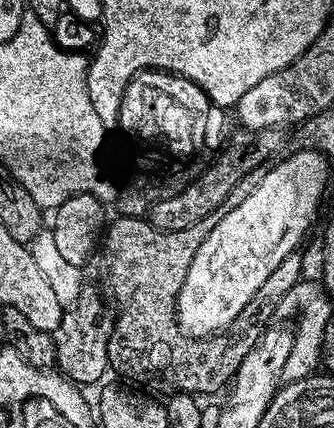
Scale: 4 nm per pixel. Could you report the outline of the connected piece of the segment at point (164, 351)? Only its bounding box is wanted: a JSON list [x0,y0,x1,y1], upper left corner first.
[102,161,302,398]

